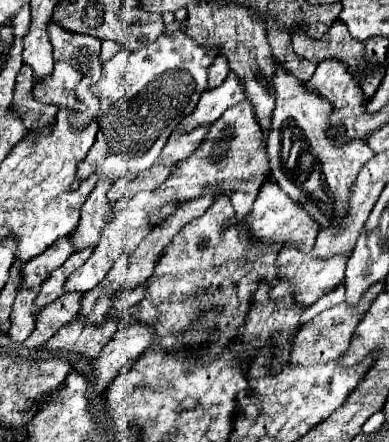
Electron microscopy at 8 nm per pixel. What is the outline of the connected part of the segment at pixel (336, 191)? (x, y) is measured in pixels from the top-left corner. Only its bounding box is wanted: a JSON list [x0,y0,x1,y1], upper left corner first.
[260,63,372,227]

